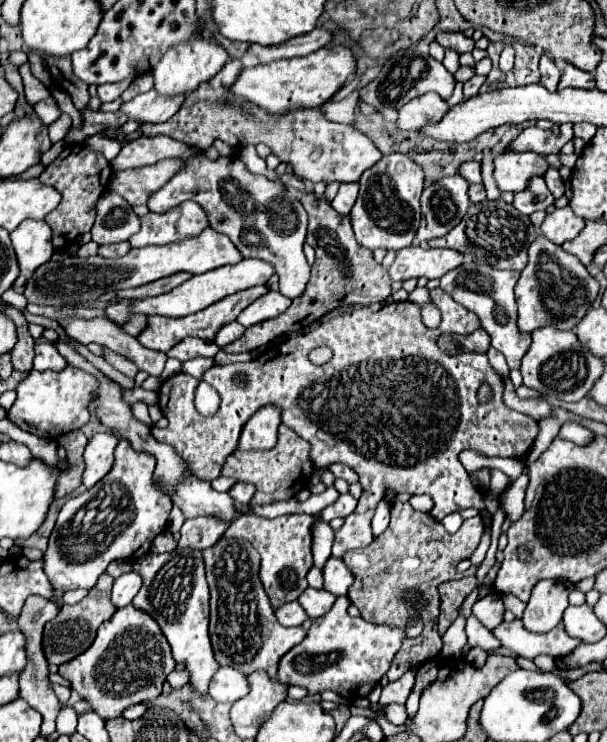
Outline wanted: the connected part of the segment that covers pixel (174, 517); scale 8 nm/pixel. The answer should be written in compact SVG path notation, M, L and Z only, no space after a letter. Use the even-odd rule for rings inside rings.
M173 505L172 510L169 515L167 527L174 533L180 531L183 523L185 522L185 517L179 507Z

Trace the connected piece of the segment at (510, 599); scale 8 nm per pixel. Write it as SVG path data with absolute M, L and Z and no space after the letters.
M503 595L502 600L506 610L511 611L516 618L521 619L526 608L526 603L513 595Z

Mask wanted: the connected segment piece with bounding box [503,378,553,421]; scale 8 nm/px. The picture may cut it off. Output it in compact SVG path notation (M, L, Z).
M505 379L505 391L503 391L503 401L507 403L509 409L513 411L519 411L519 413L525 413L537 421L541 419L547 419L553 415L553 409L551 405L539 397L539 399L519 399L515 394L515 387L511 382L511 379Z

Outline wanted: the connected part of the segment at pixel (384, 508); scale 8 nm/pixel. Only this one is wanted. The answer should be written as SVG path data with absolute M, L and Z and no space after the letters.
M381 501L377 511L375 511L375 517L373 517L373 533L375 533L375 537L381 535L387 529L387 525L389 525L389 503Z

